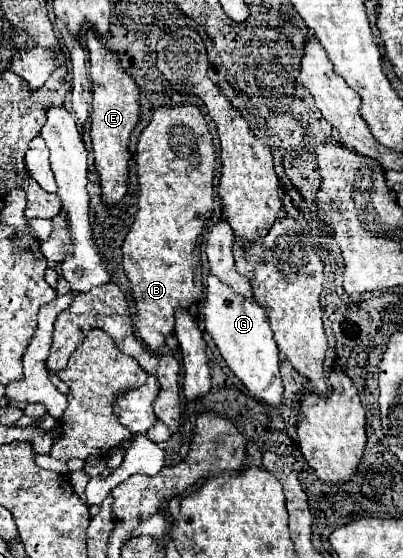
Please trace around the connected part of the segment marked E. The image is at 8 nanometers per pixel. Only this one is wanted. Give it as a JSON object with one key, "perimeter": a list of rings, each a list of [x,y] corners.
{"perimeter":[[[86,31],[86,47],[90,60],[92,79],[92,111],[90,111],[90,139],[94,151],[94,167],[98,171],[98,181],[102,187],[102,203],[114,207],[128,191],[128,139],[138,125],[140,115],[140,87],[122,69],[118,53],[106,49],[106,45],[96,39],[94,31]]]}

